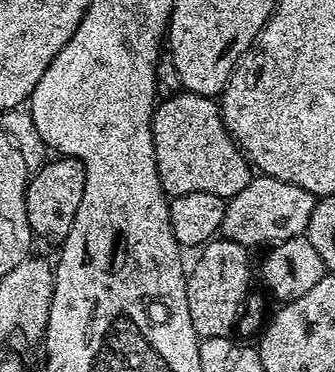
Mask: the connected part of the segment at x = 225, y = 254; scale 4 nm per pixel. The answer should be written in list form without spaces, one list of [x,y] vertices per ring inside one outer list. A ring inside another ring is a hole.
[[[217,237],[204,244],[196,264],[191,264],[186,278],[186,305],[190,305],[190,321],[201,340],[214,337],[229,338],[240,310],[248,299],[248,286],[252,283],[252,259],[249,248],[238,241]],[[201,254],[201,255],[200,255]]]

